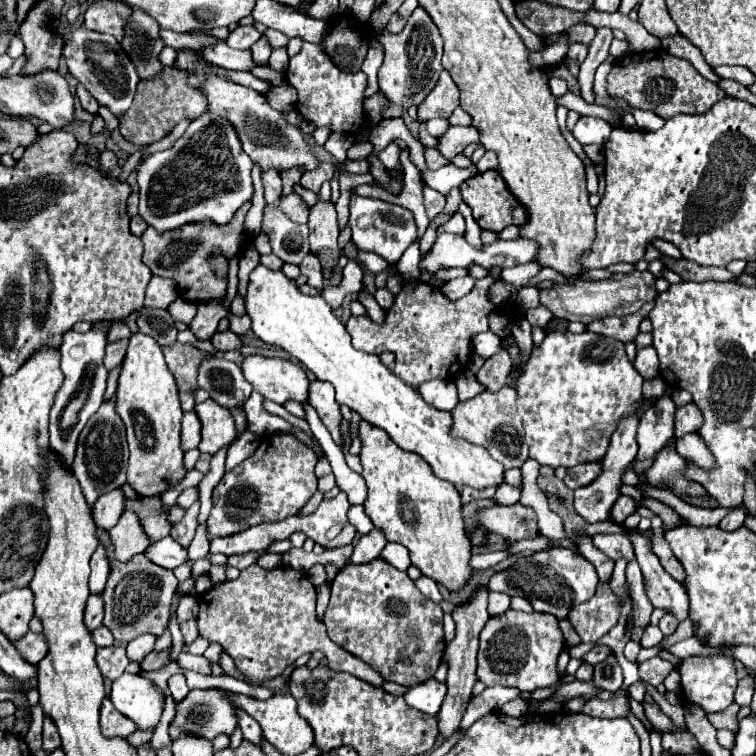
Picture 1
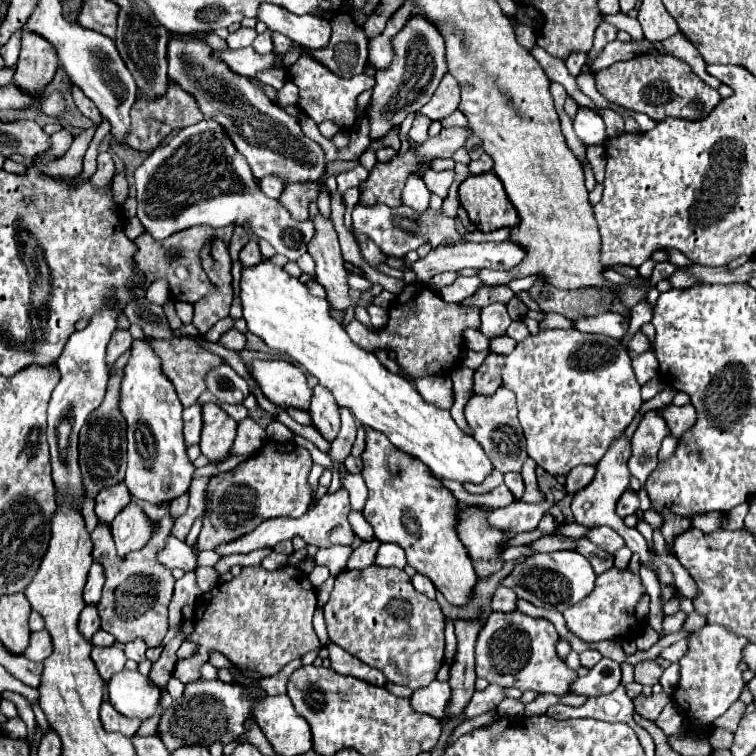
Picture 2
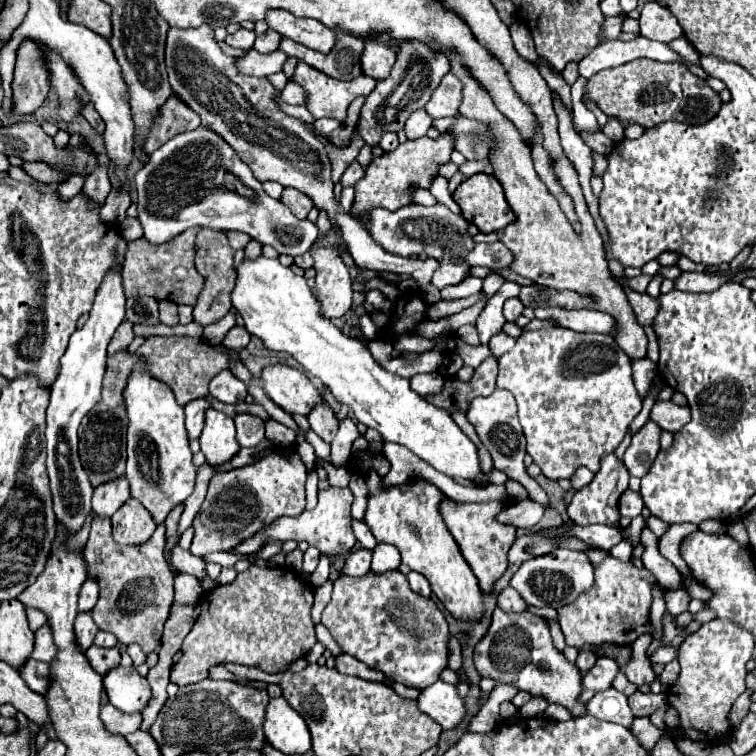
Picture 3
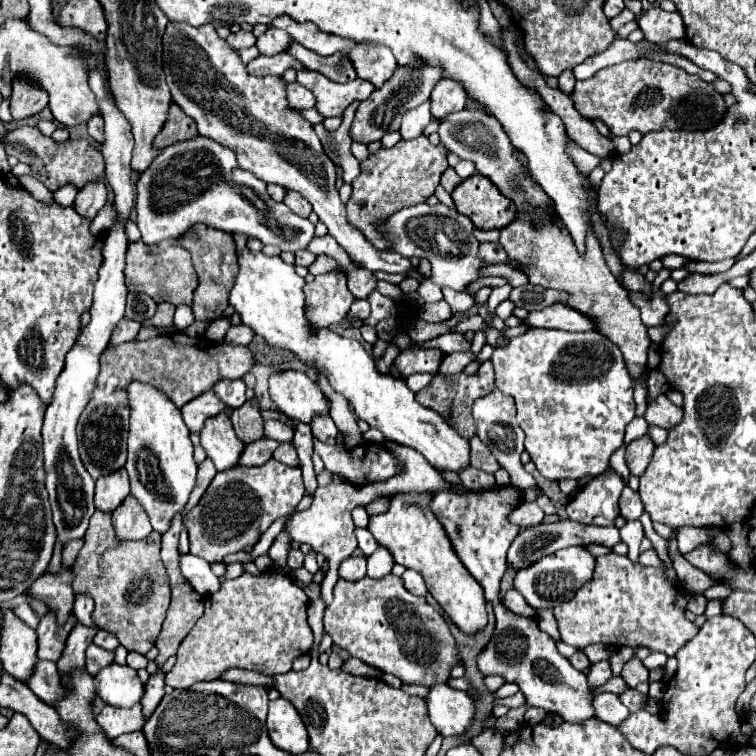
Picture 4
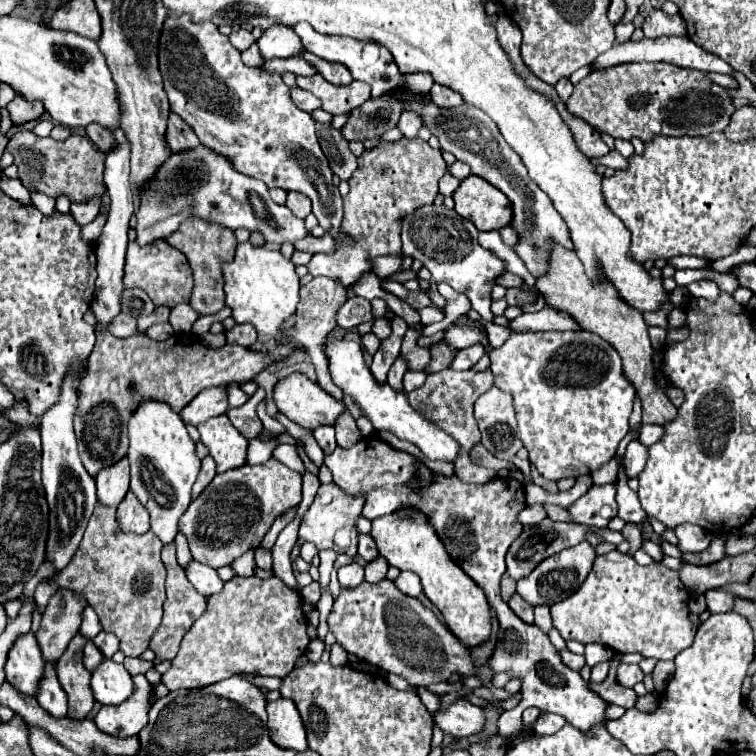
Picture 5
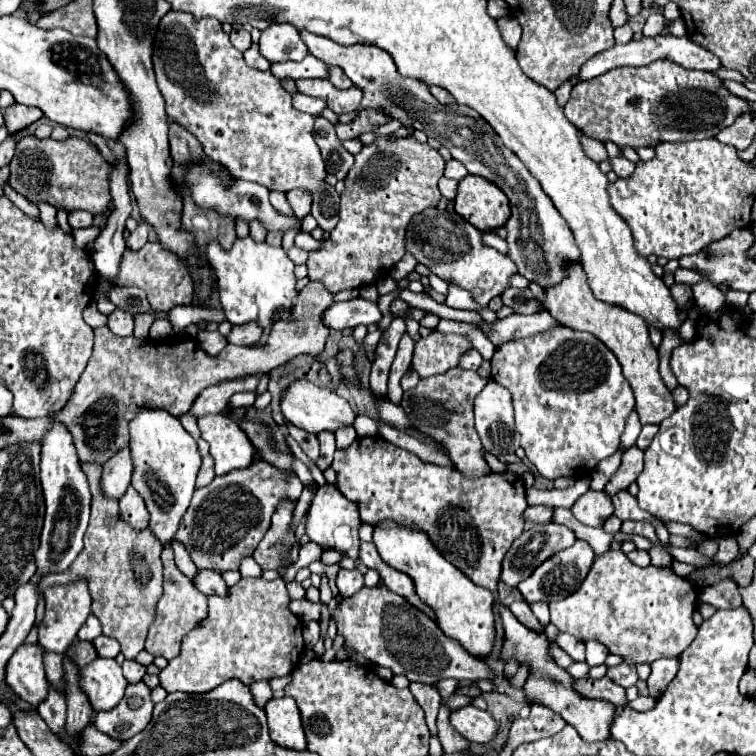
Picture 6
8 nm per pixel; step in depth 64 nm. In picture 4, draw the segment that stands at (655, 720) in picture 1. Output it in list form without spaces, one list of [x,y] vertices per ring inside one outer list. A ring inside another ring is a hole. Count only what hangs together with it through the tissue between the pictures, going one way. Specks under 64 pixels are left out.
[[[624,690],[624,692],[620,692],[618,698],[630,712],[642,710],[646,706],[646,696],[642,696],[638,690]]]

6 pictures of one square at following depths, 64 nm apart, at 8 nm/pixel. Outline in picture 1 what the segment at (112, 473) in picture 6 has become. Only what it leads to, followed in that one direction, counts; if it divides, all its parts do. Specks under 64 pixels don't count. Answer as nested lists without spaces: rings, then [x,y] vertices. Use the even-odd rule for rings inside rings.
[[[120,488],[100,496],[100,500],[96,500],[94,504],[94,524],[104,530],[110,530],[112,526],[116,526],[118,518],[124,512],[124,502],[126,502],[126,496]]]

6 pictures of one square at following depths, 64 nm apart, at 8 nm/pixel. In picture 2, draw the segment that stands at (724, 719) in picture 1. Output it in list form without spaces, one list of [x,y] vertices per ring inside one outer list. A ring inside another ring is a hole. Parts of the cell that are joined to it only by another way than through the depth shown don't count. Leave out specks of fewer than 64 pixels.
[[[736,700],[736,702],[726,710],[726,714],[722,714],[722,716],[714,722],[716,728],[726,728],[726,730],[730,730],[730,732],[736,732],[738,722],[740,722],[740,718],[744,716],[744,710],[746,710],[746,704],[744,704],[742,700]]]

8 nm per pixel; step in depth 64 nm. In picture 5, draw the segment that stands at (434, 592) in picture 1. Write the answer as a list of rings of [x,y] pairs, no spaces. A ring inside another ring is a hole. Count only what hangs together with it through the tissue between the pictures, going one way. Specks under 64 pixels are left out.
[[[406,572],[404,578],[396,578],[394,586],[404,592],[406,596],[420,596],[422,588],[420,588],[420,578],[416,578],[412,572]]]

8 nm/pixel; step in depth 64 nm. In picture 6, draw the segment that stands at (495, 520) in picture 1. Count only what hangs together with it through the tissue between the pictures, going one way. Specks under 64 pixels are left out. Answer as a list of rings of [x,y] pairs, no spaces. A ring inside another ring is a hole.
[[[530,506],[530,508],[524,512],[524,516],[526,516],[526,520],[546,524],[546,522],[552,522],[554,508],[548,508],[548,506]]]

